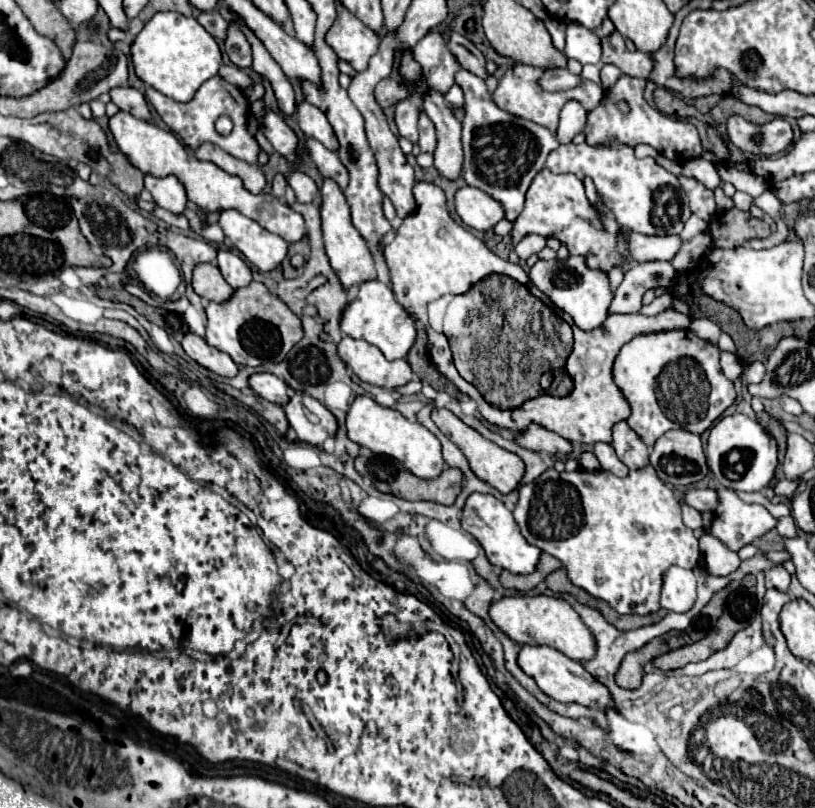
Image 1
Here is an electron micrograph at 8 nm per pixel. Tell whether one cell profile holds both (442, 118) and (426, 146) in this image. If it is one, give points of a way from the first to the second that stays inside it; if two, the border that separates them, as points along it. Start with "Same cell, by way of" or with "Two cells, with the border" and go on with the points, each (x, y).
Two cells, with the border (424, 111), (429, 115), (429, 118), (431, 118), (431, 120), (433, 121), (434, 129), (436, 129), (437, 133), (437, 147), (435, 148), (434, 153)

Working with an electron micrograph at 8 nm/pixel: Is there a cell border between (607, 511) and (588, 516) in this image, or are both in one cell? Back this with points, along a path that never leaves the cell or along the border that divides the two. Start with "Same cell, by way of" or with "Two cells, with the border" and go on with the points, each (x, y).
Same cell, by way of (597, 511)

